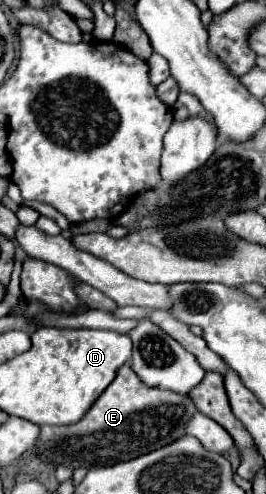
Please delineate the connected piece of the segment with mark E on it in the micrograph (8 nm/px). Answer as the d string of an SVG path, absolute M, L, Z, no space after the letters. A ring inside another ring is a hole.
M125 364L119 368L117 378L111 382L111 388L107 388L107 392L99 396L87 416L83 416L83 420L69 426L41 426L41 434L35 444L35 456L41 462L65 466L71 470L99 468L123 460L133 460L135 456L153 452L183 436L187 420L195 412L197 408L193 406L189 396L149 388L139 380L131 366Z

